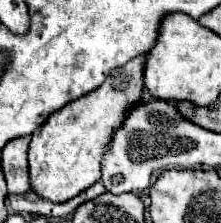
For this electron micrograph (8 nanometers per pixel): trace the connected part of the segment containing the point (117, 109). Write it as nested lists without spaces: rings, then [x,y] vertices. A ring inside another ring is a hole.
[[[146,56],[134,58],[134,62],[114,70],[114,74],[110,74],[110,78],[106,78],[106,82],[94,90],[94,94],[86,94],[86,98],[70,102],[70,106],[64,106],[52,114],[32,134],[28,160],[30,182],[36,194],[50,202],[66,202],[100,180],[100,162],[106,146],[112,142],[114,132],[122,128],[126,114],[142,102],[144,64]]]

